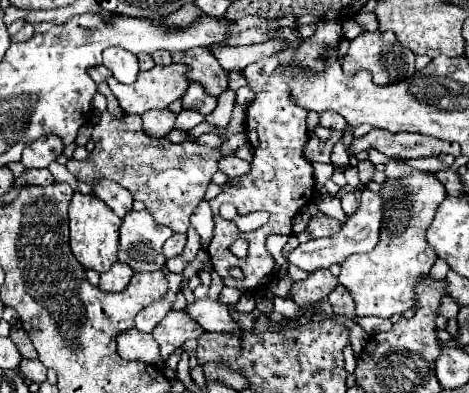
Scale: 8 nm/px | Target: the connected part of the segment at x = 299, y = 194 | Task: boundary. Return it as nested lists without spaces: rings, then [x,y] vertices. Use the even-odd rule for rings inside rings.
[[[318,21],[316,23],[316,33],[306,41],[302,41],[302,45],[298,47],[298,51],[294,53],[292,61],[288,63],[290,69],[276,69],[270,79],[266,81],[266,87],[256,93],[256,99],[252,101],[252,105],[248,107],[248,141],[254,149],[254,157],[250,161],[250,171],[248,175],[242,177],[234,177],[230,179],[224,189],[210,201],[212,213],[214,213],[214,237],[210,241],[208,253],[210,253],[210,261],[214,271],[222,277],[226,287],[236,287],[240,291],[256,291],[256,287],[264,287],[270,283],[272,279],[272,271],[274,271],[274,259],[272,255],[266,251],[266,237],[268,235],[294,235],[292,231],[292,219],[294,215],[312,201],[314,197],[314,167],[310,161],[304,159],[304,145],[308,141],[308,129],[306,129],[306,115],[308,109],[298,107],[298,103],[292,99],[290,87],[284,81],[284,77],[290,77],[298,71],[304,69],[314,69],[320,71],[326,65],[326,49],[328,47],[336,47],[342,39],[342,23],[340,21]],[[222,203],[234,203],[238,209],[238,215],[248,215],[252,211],[266,211],[270,213],[270,219],[266,225],[262,225],[260,229],[254,229],[250,233],[244,233],[236,227],[234,221],[222,219],[218,213],[218,207]],[[242,237],[248,241],[248,257],[244,259],[236,259],[230,251],[228,245],[236,239]],[[232,265],[238,265],[244,271],[244,279],[242,281],[234,281],[228,275],[228,269]]]

